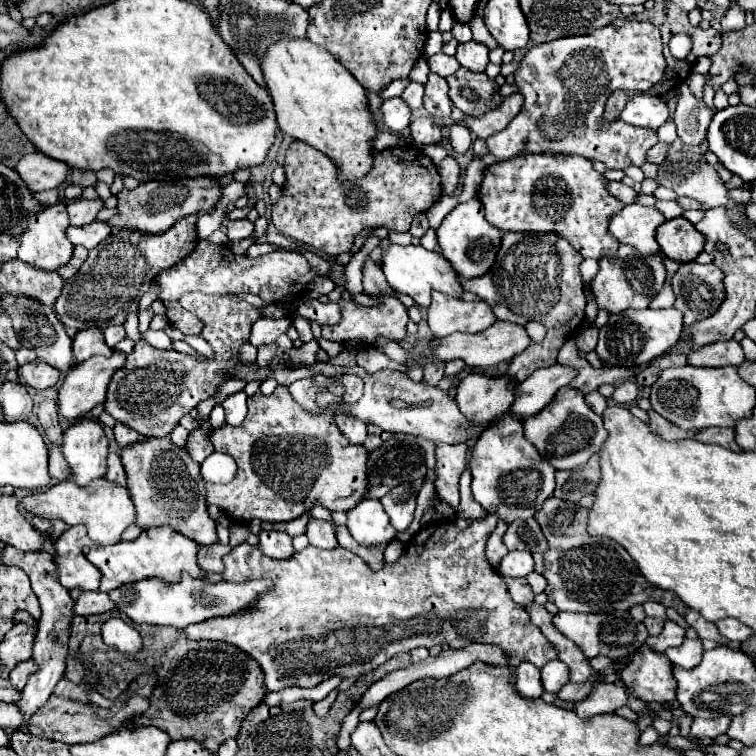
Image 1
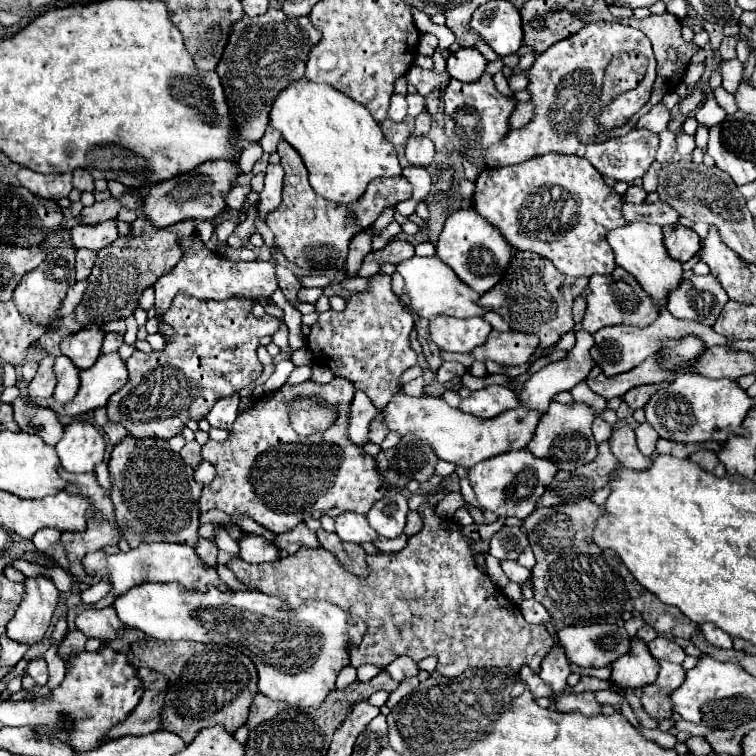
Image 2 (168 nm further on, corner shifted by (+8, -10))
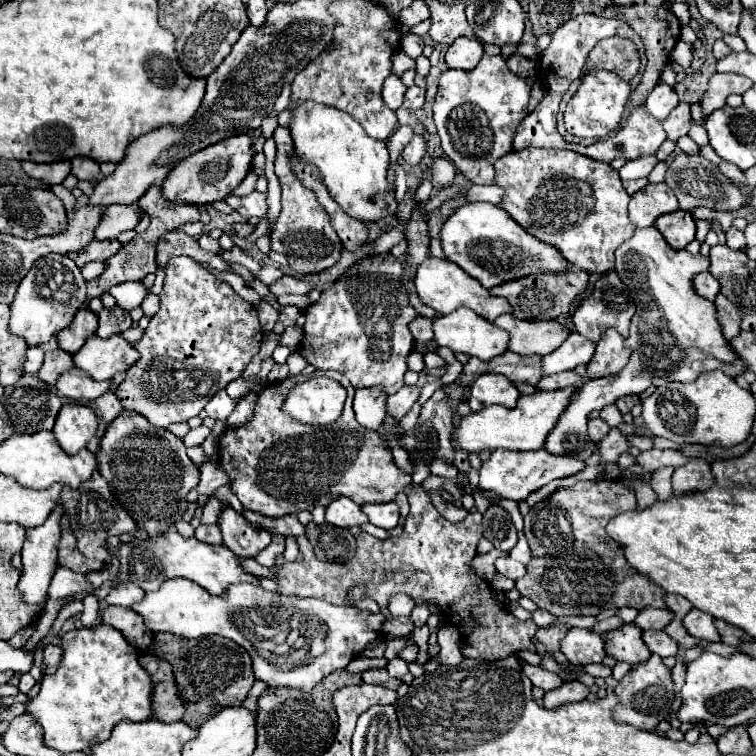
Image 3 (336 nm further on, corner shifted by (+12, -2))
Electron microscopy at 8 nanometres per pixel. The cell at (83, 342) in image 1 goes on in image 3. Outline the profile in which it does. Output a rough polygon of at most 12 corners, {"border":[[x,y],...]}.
{"border":[[80,309],[58,333],[60,349],[78,353],[96,333],[96,313]]}

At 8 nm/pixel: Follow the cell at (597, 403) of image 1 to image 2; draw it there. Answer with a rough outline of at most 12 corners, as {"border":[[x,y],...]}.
{"border":[[596,417],[592,425],[594,439],[598,443],[608,441],[612,435],[604,419]]}

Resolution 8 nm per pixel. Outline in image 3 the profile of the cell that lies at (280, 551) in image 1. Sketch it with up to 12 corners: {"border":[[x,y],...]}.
{"border":[[226,507],[220,515],[224,545],[256,557],[272,541]]}

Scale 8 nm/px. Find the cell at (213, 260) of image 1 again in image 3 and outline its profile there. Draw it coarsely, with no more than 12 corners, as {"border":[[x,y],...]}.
{"border":[[178,229],[158,239],[156,263],[166,269],[178,255],[194,257],[216,271],[232,273],[220,255],[204,251]]}

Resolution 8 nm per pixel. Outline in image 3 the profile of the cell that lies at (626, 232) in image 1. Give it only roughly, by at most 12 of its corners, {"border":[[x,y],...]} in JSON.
{"border":[[656,227],[616,249],[636,303],[620,373],[570,397],[548,453],[586,461],[588,415],[744,363],[694,293],[708,259]]}

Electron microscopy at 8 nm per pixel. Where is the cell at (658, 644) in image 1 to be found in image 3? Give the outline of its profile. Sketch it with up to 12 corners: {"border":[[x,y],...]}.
{"border":[[644,631],[648,649],[660,657],[676,655],[676,641],[664,631]]}

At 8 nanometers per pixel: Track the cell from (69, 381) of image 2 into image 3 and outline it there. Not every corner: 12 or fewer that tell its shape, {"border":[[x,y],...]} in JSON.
{"border":[[78,367],[56,381],[60,397],[90,403],[110,381],[96,383]]}

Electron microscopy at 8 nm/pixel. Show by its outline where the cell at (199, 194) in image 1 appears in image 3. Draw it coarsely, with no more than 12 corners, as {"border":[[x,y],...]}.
{"border":[[236,135],[182,159],[168,203],[212,205],[250,171],[252,139]]}

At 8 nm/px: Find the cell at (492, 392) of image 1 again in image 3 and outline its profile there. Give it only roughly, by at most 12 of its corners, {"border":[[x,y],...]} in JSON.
{"border":[[480,375],[468,407],[514,407],[520,393],[504,375]]}

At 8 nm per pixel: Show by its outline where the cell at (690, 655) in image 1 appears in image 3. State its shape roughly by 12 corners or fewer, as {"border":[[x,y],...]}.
{"border":[[660,655],[632,665],[614,719],[652,729],[674,703]]}

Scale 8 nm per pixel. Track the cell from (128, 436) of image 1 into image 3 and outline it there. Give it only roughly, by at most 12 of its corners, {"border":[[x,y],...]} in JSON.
{"border":[[114,393],[98,397],[94,407],[104,423],[112,423],[122,411]]}

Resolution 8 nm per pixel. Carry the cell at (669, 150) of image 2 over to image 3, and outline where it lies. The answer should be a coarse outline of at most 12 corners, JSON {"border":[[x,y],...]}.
{"border":[[680,105],[662,121],[666,137],[686,135],[692,117],[690,105]]}

